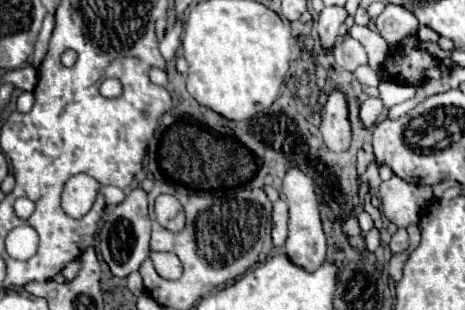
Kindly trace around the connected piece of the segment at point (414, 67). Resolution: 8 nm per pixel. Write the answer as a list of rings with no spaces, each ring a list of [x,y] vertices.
[[[415,32],[403,36],[395,50],[389,50],[383,70],[391,82],[419,86],[425,82],[425,70],[439,66],[439,60],[419,46]]]

